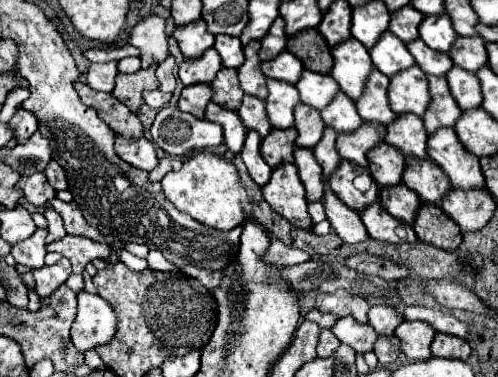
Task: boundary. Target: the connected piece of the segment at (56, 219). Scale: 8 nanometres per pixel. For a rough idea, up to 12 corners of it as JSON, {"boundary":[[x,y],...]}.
{"boundary":[[50,205],[44,217],[48,221],[46,243],[66,235],[64,223]]}

